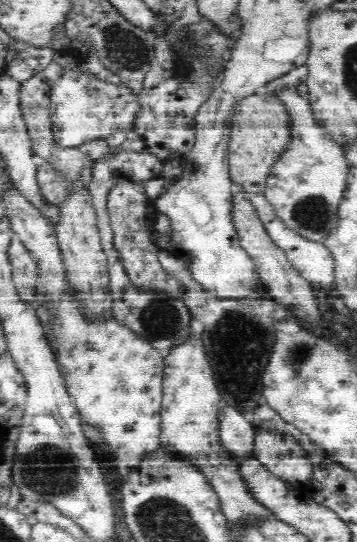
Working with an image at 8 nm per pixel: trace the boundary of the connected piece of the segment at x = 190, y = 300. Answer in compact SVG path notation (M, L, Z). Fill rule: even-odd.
M162 250L159 261L176 279L184 283L184 295L181 299L192 317L201 336L201 342L212 368L213 380L223 403L235 406L238 411L250 416L258 407L263 395L263 375L266 371L274 341L275 324L287 321L288 310L270 297L222 299L204 290L204 286L192 278L192 271L181 259L176 250Z

